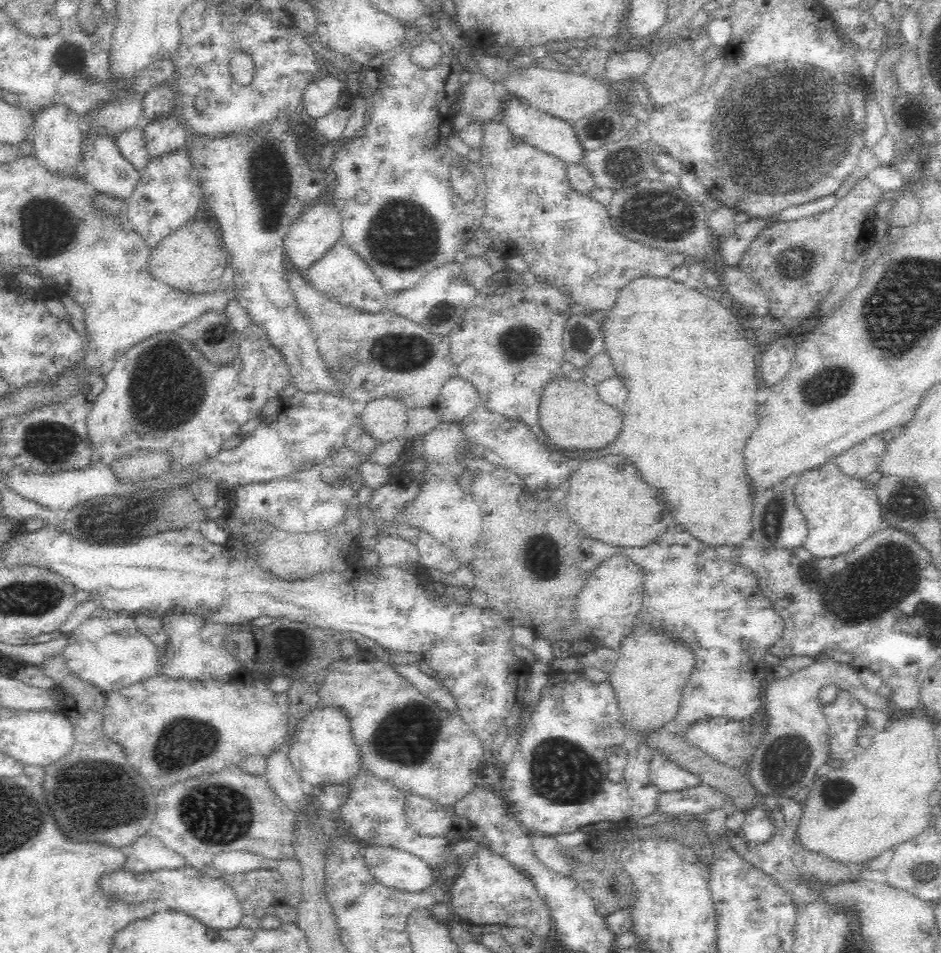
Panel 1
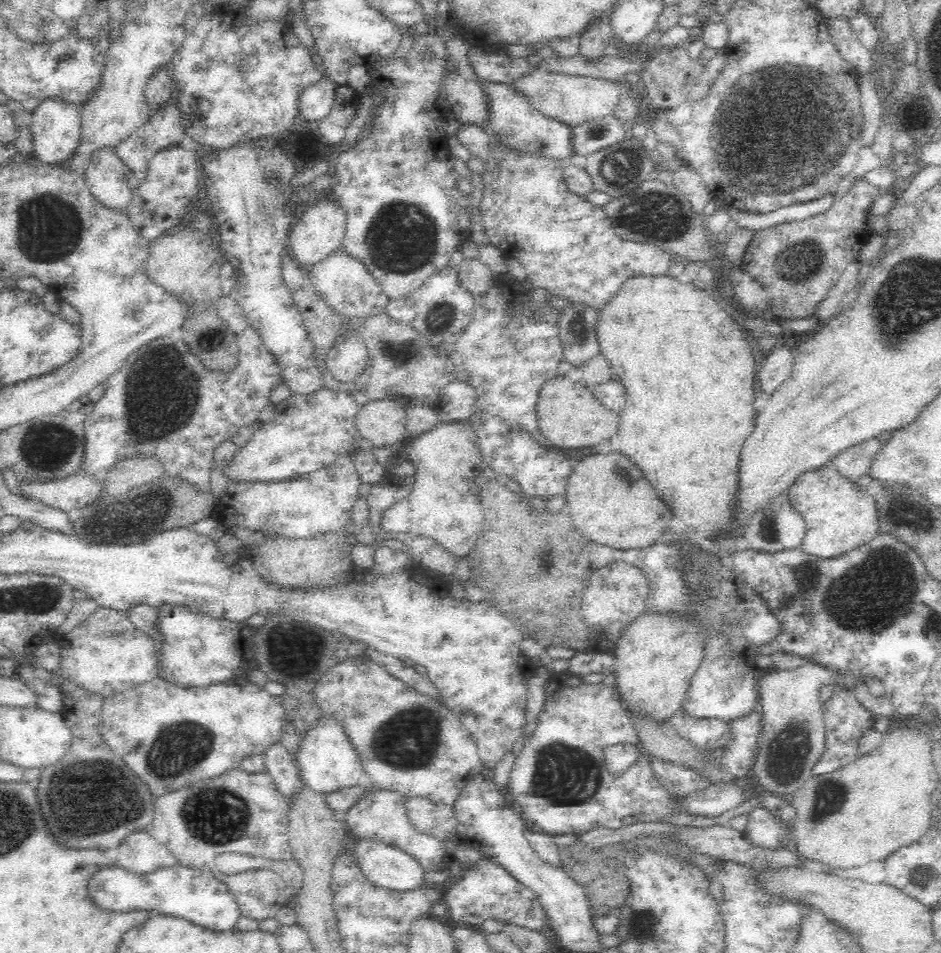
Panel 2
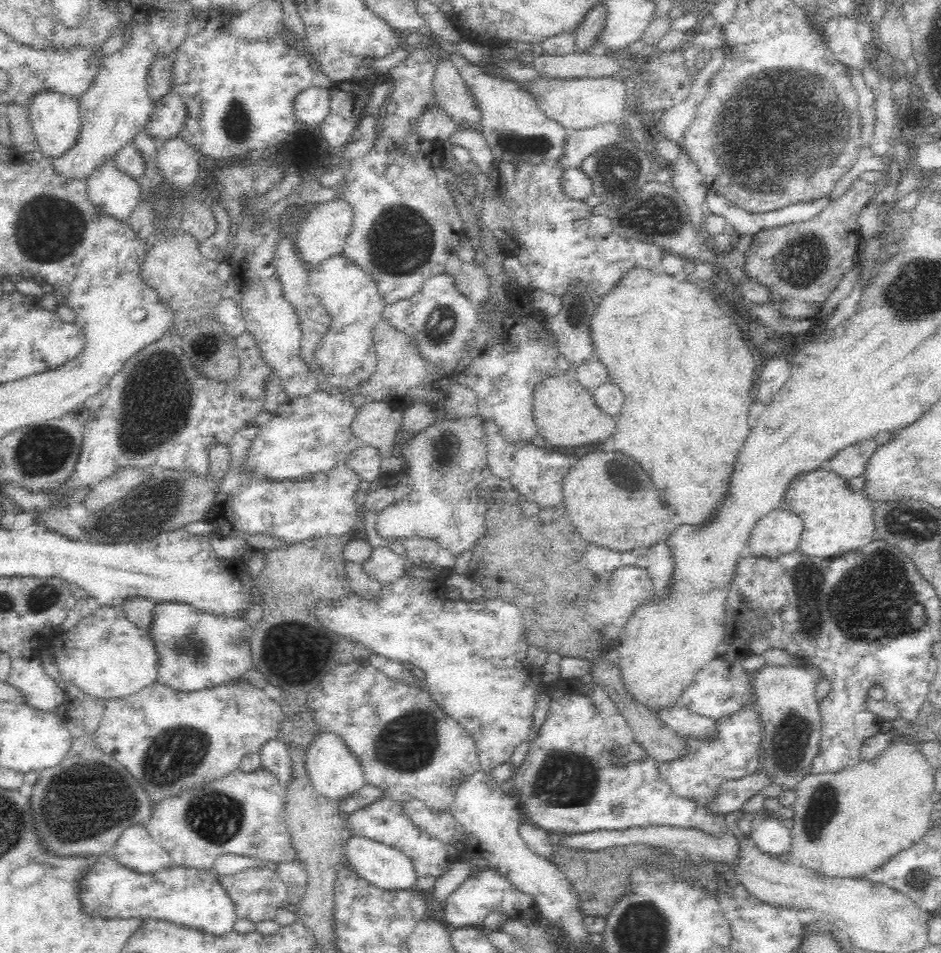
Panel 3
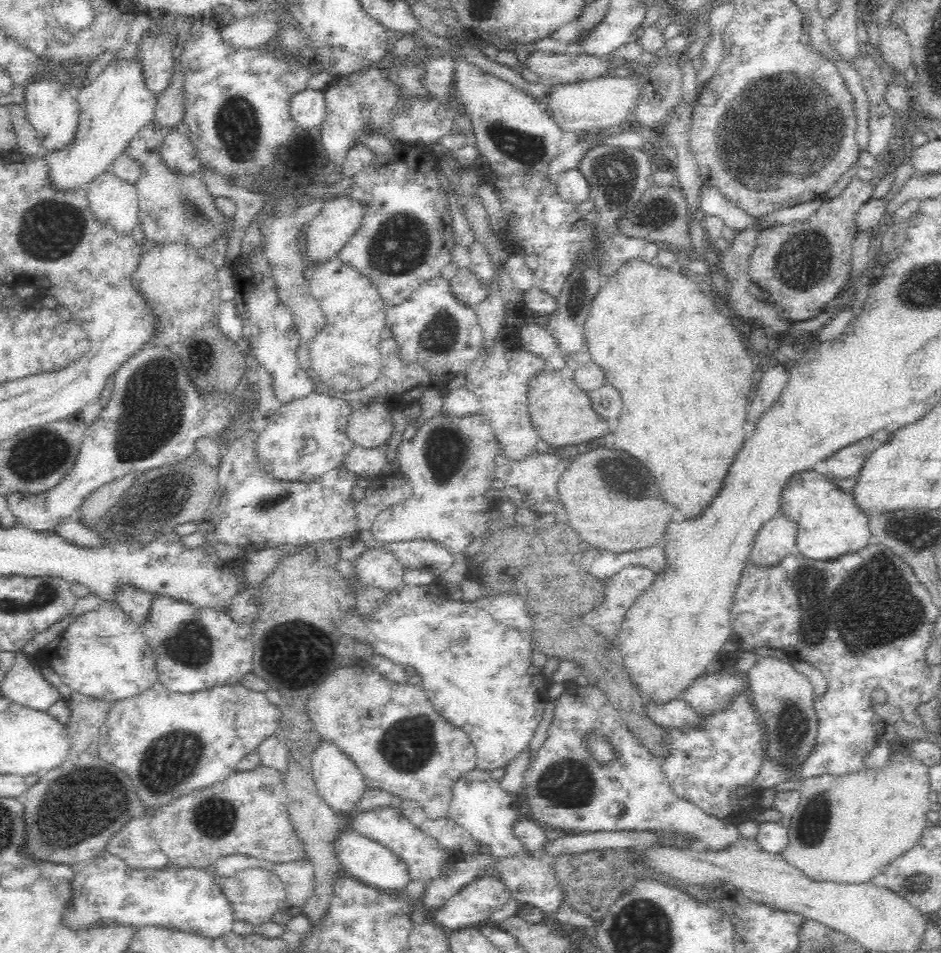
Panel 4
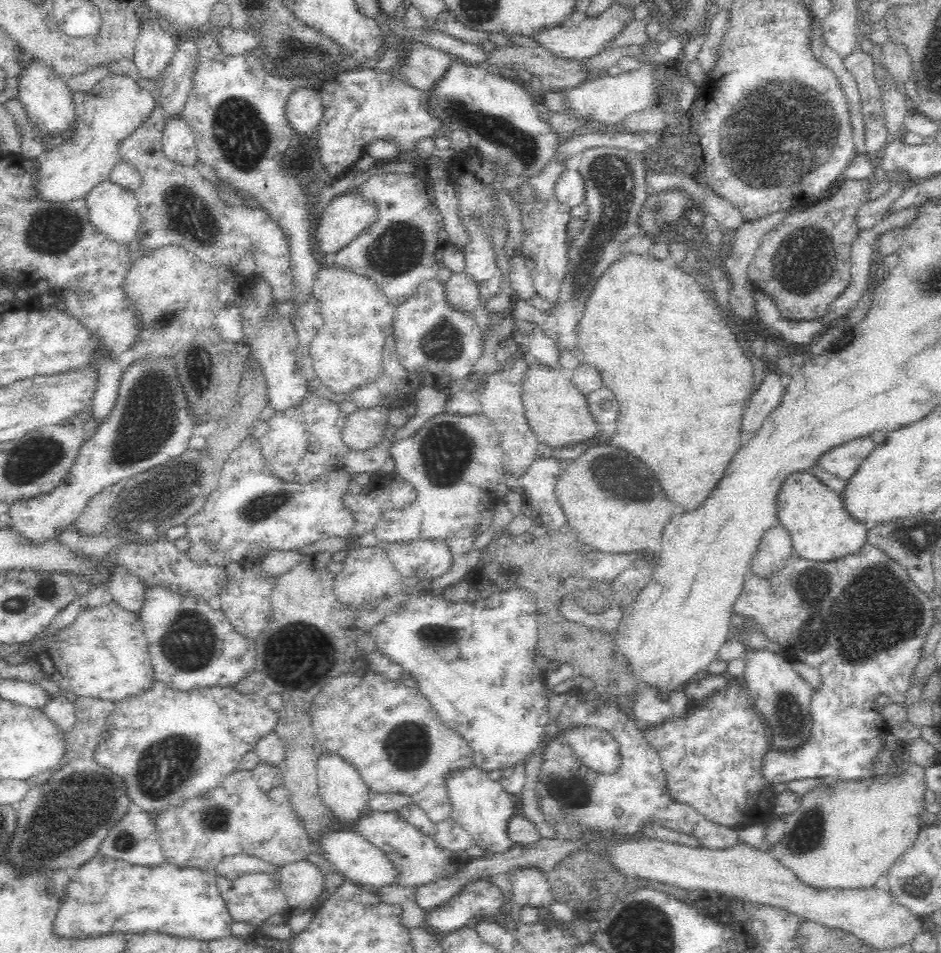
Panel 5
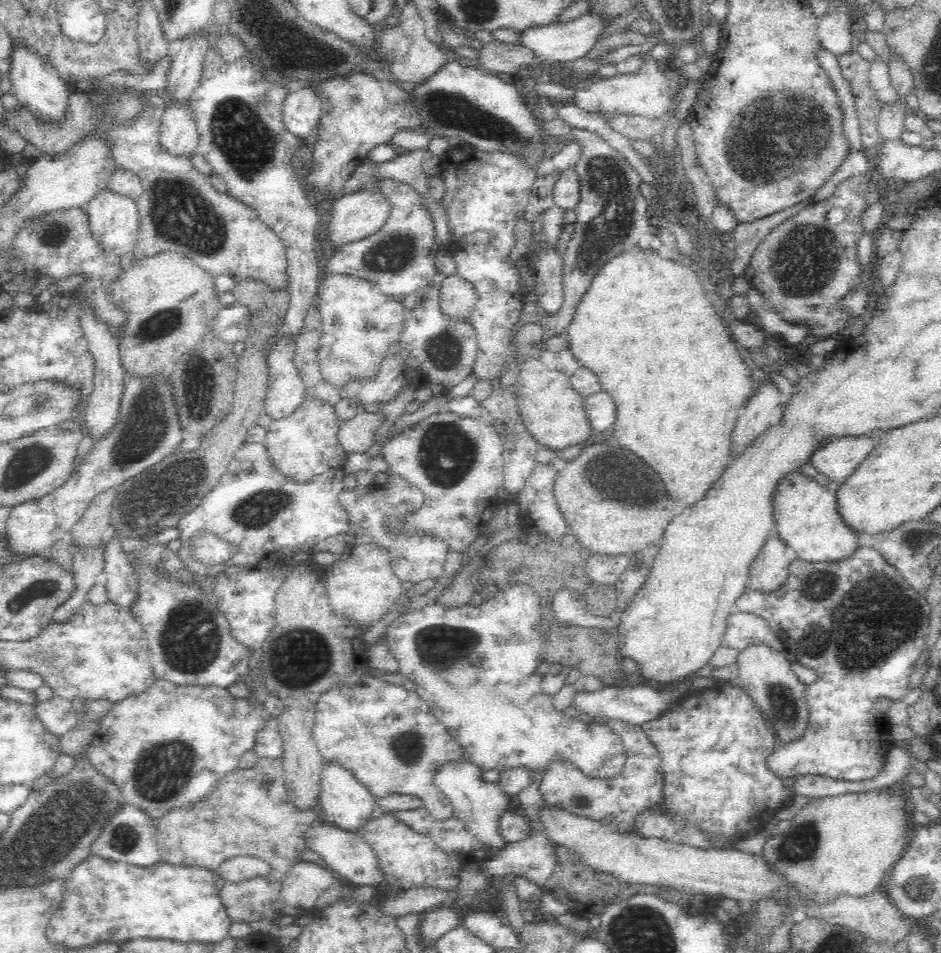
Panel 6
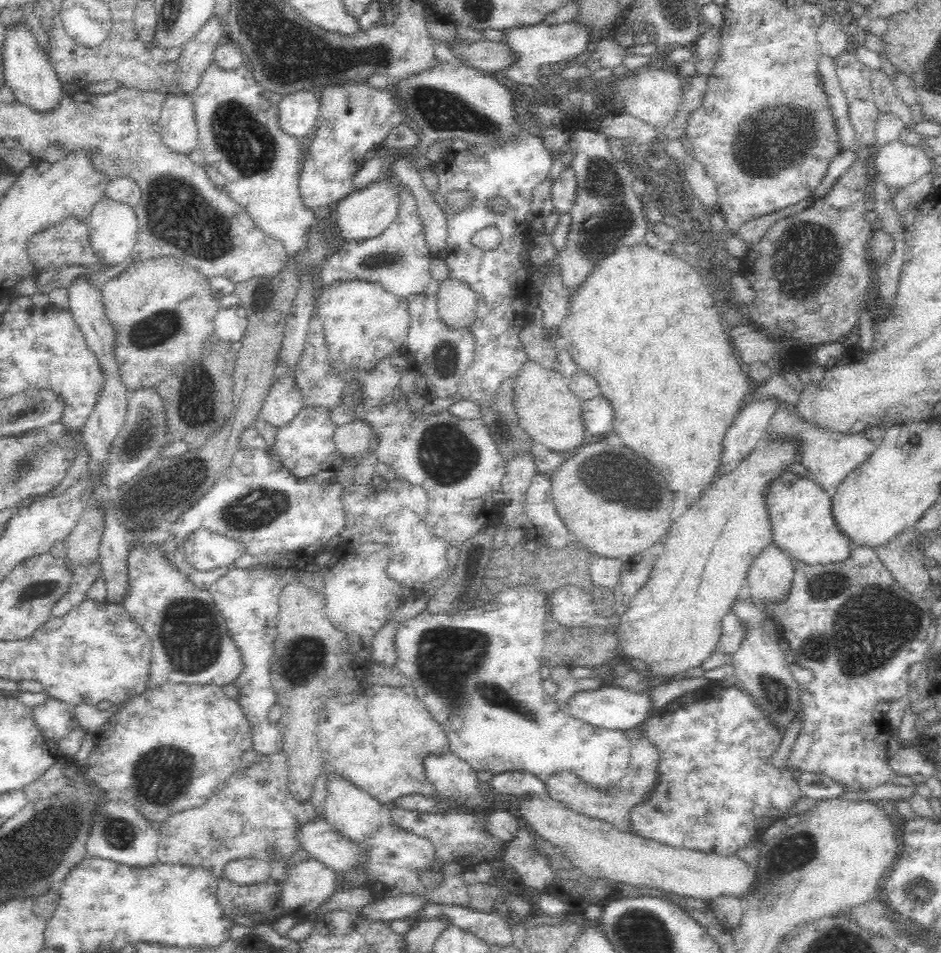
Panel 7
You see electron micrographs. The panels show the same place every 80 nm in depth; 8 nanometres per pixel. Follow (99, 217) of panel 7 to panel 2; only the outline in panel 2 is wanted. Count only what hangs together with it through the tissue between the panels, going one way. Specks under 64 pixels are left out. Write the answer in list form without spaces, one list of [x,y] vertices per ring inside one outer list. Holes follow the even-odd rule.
[[[96,146],[88,154],[86,184],[103,204],[115,209],[127,206],[141,181],[115,151],[114,146]]]

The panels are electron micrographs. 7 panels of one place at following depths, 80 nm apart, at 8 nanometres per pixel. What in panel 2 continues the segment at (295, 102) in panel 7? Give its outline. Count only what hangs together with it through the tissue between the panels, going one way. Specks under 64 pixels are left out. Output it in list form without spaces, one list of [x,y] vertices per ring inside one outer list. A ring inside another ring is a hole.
[[[325,75],[306,87],[299,96],[299,112],[306,117],[308,124],[313,126],[332,112],[339,88],[337,82]]]

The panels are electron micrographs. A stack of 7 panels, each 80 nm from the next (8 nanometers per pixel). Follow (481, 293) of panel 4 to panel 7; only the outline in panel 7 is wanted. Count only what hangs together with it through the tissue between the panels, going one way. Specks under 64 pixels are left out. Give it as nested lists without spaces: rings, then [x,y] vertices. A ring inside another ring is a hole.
[[[448,277],[441,280],[437,295],[439,313],[444,322],[456,327],[471,326],[477,294],[468,283]]]

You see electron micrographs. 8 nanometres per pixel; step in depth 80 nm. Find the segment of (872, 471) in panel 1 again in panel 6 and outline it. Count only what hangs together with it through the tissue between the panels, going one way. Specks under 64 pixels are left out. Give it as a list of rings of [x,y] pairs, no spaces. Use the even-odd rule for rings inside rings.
[[[870,435],[832,441],[815,454],[811,464],[821,474],[842,484],[854,474],[855,468],[870,454],[876,443]]]

